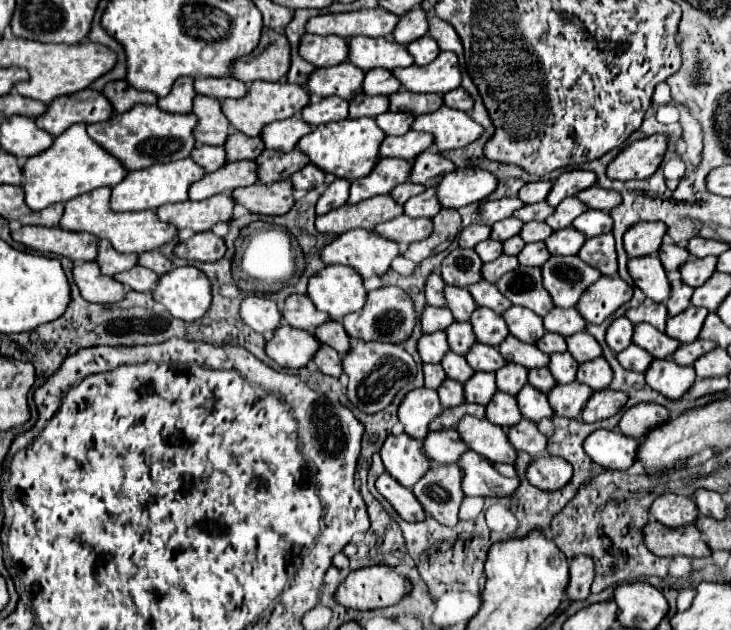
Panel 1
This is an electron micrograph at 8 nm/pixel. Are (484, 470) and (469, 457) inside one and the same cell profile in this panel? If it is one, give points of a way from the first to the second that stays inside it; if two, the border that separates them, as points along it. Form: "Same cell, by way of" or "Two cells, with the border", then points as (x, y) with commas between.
Same cell, by way of (474, 467)

